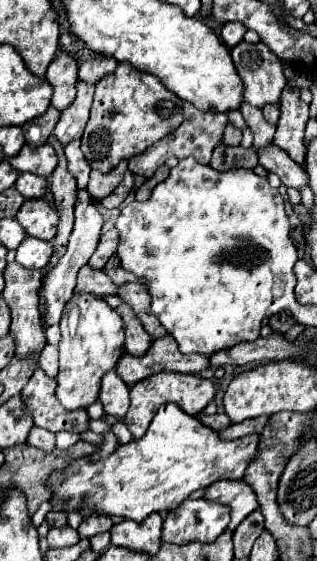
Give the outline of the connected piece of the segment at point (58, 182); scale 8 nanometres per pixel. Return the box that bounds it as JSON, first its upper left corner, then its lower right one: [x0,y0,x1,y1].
[42,135,76,275]

